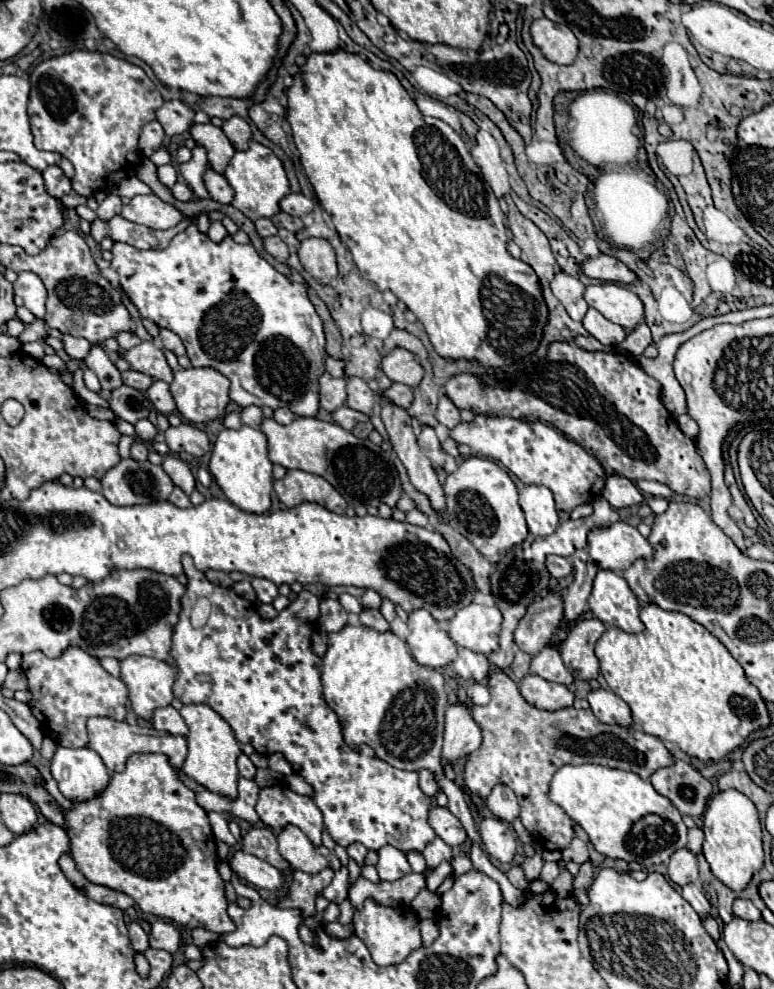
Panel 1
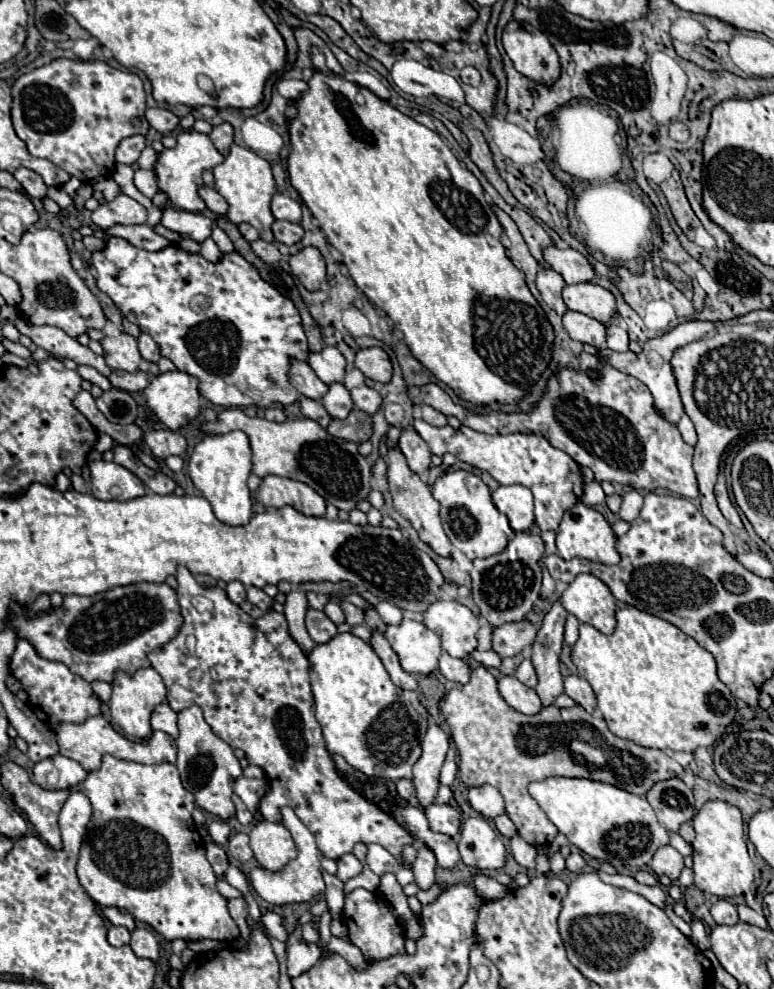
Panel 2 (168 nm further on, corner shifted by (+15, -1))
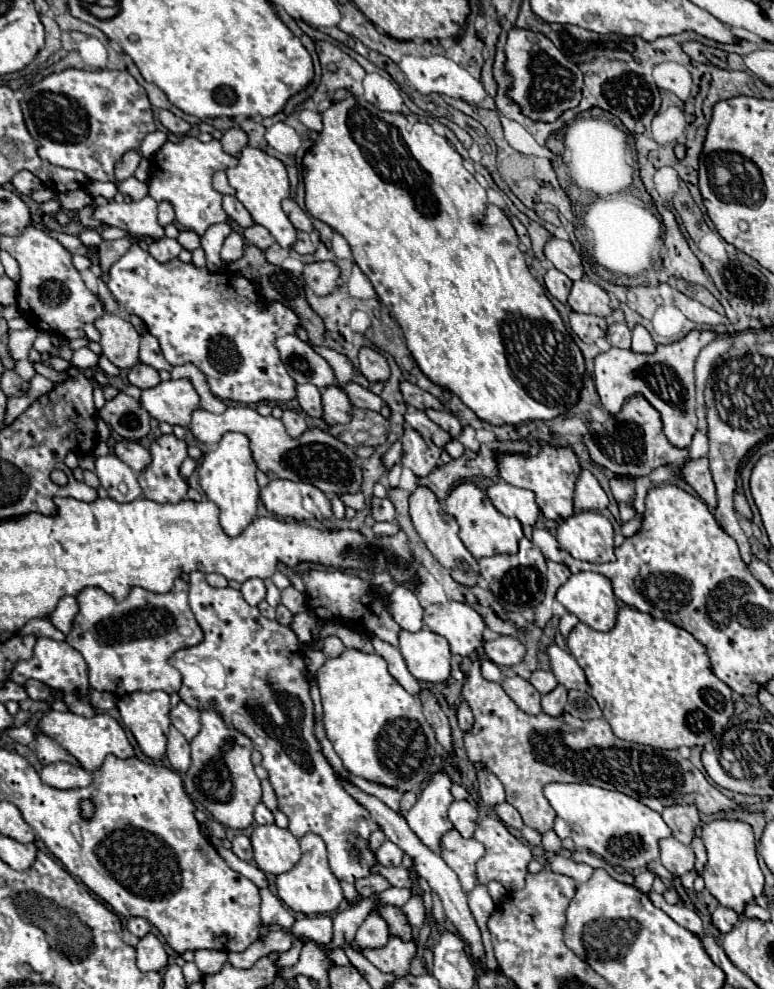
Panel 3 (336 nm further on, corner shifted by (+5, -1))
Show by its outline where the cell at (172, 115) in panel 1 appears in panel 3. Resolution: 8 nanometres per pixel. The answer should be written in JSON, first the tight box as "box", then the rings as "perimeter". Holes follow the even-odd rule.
{"box":[158,111,190,135],"perimeter":[[[160,111],[160,113],[158,113],[158,119],[160,119],[160,123],[162,123],[170,133],[186,135],[186,133],[190,131],[190,125],[188,125],[184,119],[180,119],[180,117],[176,117],[174,113],[170,113],[170,111]]]}

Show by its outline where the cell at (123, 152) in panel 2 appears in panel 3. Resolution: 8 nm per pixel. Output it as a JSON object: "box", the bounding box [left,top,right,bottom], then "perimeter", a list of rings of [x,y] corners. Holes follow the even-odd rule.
{"box":[114,149,142,181],"perimeter":[[[136,149],[126,151],[126,153],[122,155],[122,159],[118,161],[118,165],[116,165],[116,171],[114,171],[116,181],[122,181],[122,179],[132,177],[134,171],[136,171],[136,167],[138,167],[138,163],[140,163],[140,157],[142,157],[142,155],[140,155],[140,151],[136,151]]]}

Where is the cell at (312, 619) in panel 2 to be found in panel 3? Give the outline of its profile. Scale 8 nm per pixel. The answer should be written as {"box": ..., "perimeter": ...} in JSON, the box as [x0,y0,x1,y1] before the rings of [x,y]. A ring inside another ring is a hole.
{"box":[324,635,346,657],"perimeter":[[[336,635],[326,637],[326,641],[324,641],[324,655],[326,657],[338,657],[338,653],[342,653],[342,649],[346,649],[346,647],[340,641],[340,637],[336,637]]]}

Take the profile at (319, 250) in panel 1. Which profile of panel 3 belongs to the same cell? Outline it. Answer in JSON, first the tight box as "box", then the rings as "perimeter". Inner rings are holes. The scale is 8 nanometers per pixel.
{"box":[304,261,340,295],"perimeter":[[[314,261],[304,265],[304,283],[316,295],[328,295],[336,289],[340,277],[340,269],[332,261]]]}

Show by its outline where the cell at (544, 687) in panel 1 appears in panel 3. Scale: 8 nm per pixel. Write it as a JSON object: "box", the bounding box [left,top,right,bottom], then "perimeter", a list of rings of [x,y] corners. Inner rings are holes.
{"box":[502,675,542,715],"perimeter":[[[508,675],[504,681],[502,681],[502,687],[504,691],[510,695],[510,699],[528,715],[538,715],[542,709],[540,709],[540,699],[542,695],[522,677],[518,675]]]}

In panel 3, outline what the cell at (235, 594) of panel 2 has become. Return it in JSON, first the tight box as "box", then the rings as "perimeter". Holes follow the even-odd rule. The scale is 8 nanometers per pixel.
{"box":[242,579,266,605],"perimeter":[[[248,579],[242,583],[242,595],[250,605],[258,605],[266,597],[266,587],[262,579]]]}

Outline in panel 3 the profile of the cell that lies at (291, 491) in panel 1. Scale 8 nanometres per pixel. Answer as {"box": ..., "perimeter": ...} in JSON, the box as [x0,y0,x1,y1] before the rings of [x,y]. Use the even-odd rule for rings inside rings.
{"box":[260,479,332,521],"perimeter":[[[272,479],[260,489],[260,499],[268,511],[296,521],[326,521],[332,517],[330,499],[310,483]]]}

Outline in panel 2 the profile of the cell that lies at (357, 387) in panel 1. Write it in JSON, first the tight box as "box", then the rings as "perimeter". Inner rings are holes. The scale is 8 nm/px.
{"box":[322,383,354,419],"perimeter":[[[342,383],[330,385],[328,393],[322,397],[322,405],[330,413],[330,417],[334,417],[334,419],[344,419],[354,409],[350,391]]]}

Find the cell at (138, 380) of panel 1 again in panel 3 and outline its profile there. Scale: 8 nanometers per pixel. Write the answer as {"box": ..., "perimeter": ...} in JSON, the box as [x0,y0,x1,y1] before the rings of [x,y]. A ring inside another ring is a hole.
{"box":[128,363,160,389],"perimeter":[[[138,363],[138,365],[134,365],[130,369],[128,381],[130,381],[130,385],[136,385],[138,389],[148,389],[148,387],[158,385],[160,383],[160,377],[158,377],[158,371],[152,369],[150,365]]]}

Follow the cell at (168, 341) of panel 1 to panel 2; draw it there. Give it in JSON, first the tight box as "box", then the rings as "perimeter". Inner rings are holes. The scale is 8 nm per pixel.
{"box":[138,333,160,363],"perimeter":[[[142,333],[142,335],[138,337],[138,349],[140,349],[140,353],[142,353],[142,357],[144,357],[146,361],[158,363],[158,359],[160,359],[160,351],[158,351],[158,345],[154,343],[154,339],[152,339],[150,335]]]}

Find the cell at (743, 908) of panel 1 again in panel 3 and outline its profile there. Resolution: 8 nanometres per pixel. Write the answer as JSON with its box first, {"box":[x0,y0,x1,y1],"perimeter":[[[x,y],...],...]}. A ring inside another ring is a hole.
{"box":[712,905,742,933],"perimeter":[[[718,905],[718,909],[712,913],[712,923],[720,929],[720,933],[728,933],[730,929],[734,929],[740,923],[740,919],[742,917],[734,909],[722,905]]]}

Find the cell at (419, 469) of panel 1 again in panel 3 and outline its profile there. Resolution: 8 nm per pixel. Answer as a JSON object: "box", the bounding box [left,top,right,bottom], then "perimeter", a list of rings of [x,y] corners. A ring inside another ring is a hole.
{"box":[408,485,478,585],"perimeter":[[[418,485],[416,487],[416,491],[410,495],[410,501],[408,503],[410,503],[412,523],[414,523],[416,531],[418,531],[418,535],[422,537],[422,541],[426,543],[426,547],[430,549],[430,553],[442,563],[442,567],[446,567],[450,571],[450,575],[458,583],[462,583],[462,585],[474,585],[478,581],[478,561],[470,555],[470,551],[460,541],[456,519],[442,509],[442,503],[424,485]]]}

